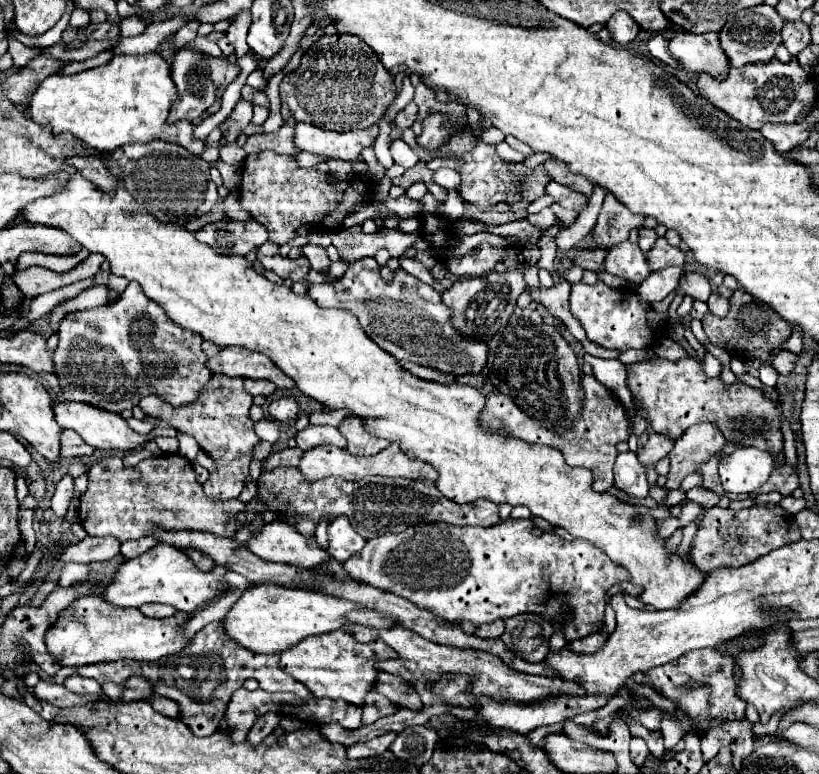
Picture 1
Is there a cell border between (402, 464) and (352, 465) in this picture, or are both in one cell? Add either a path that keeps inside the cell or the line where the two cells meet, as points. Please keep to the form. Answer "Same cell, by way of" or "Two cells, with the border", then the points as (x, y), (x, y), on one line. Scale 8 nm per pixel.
Same cell, by way of (377, 465)

